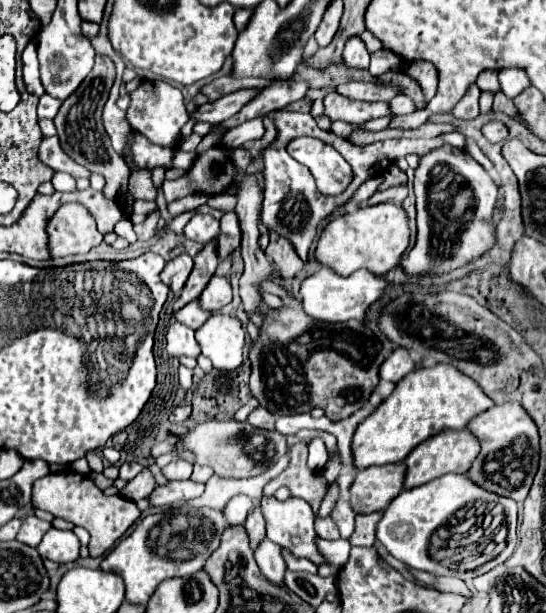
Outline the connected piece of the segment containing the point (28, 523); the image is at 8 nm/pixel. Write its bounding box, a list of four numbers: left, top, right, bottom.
[16,516,52,548]

